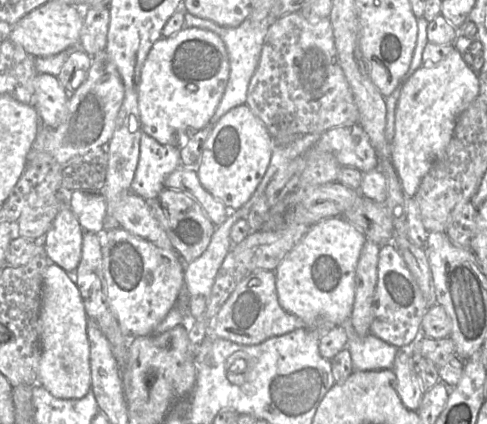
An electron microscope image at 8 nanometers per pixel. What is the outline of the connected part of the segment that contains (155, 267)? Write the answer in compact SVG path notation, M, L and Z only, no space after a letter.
M123 228L98 234L107 304L121 331L135 338L151 335L176 305L184 287L185 263L174 249L165 250Z

